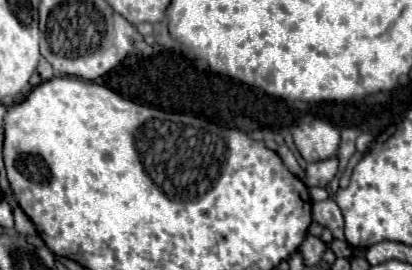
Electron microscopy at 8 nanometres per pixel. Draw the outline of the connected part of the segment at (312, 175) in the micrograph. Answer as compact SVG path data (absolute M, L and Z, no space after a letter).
M337 158L307 164L307 168L305 168L305 184L325 188L333 180L335 172L337 172Z

